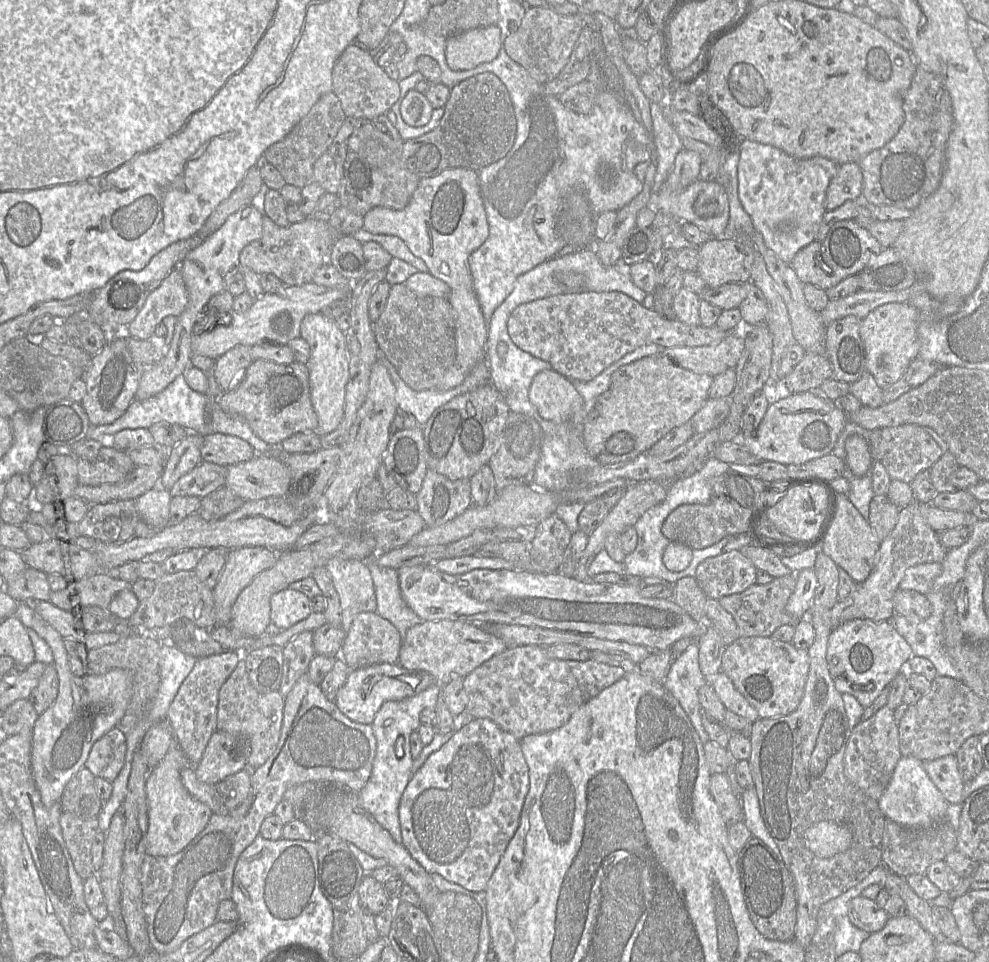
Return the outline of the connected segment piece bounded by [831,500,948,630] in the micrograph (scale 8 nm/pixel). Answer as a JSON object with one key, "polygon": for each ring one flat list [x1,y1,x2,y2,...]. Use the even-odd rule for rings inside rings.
{"polygon":[[914,500,899,510,898,521,894,529,881,541,874,566,867,579,856,584,854,590,845,599,838,600,832,608,833,630,854,619,870,619,875,622,890,620,895,614,893,596,899,589,905,571,922,563,942,563,948,549,940,542,939,533,925,522,919,509,920,503]]}

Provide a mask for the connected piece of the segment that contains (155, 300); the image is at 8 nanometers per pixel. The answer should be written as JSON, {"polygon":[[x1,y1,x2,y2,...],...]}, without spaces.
{"polygon":[[174,268,153,290,136,318,128,325,131,337,148,340,167,316,178,316,188,304,188,292,179,268]]}

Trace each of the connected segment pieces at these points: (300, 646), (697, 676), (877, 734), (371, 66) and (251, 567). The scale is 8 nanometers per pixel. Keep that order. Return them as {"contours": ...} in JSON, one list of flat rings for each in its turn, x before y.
{"contours":[[[313,631,301,632,283,647,283,672,278,691,284,698,306,673,314,656]],[[692,642,676,657,663,685,678,700,703,744,709,741,709,737,703,726,704,709,699,702,698,691,706,684,699,666,699,645]],[[885,705,874,716,861,721,853,728,844,754,844,772,851,783,878,801,901,757,899,724,895,722,894,710]],[[358,42,346,47,333,69,333,90,346,117,376,118,386,114,400,96,399,81,390,78,371,56,371,49]],[[263,546,228,551,224,571,213,589,217,626,230,623,233,606,241,592,258,574,272,567,278,556,278,551]]]}

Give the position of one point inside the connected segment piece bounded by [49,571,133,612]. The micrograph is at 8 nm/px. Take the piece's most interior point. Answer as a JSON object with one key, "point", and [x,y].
{"point":[99,589]}

